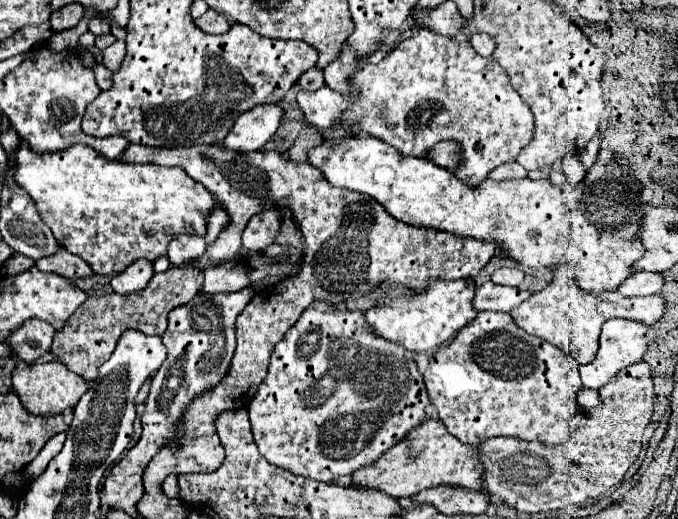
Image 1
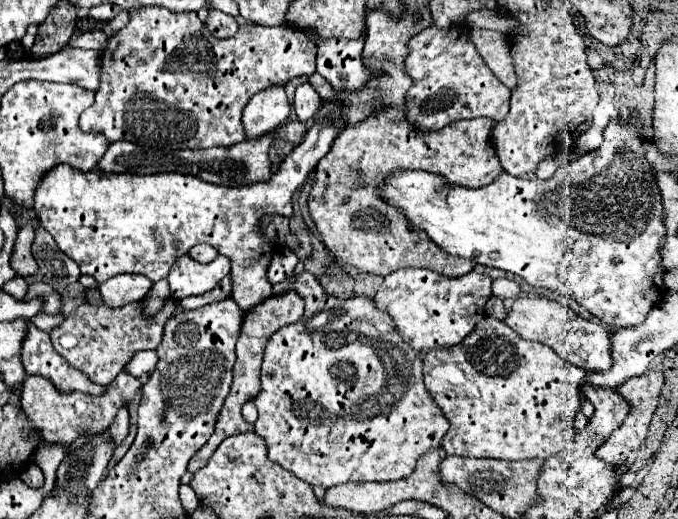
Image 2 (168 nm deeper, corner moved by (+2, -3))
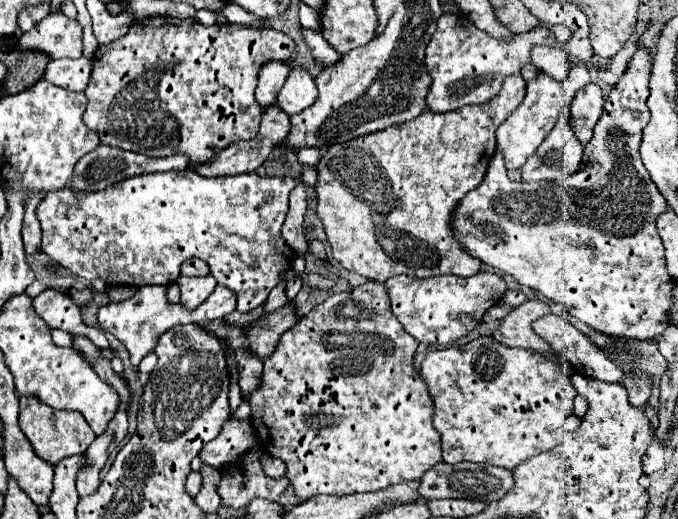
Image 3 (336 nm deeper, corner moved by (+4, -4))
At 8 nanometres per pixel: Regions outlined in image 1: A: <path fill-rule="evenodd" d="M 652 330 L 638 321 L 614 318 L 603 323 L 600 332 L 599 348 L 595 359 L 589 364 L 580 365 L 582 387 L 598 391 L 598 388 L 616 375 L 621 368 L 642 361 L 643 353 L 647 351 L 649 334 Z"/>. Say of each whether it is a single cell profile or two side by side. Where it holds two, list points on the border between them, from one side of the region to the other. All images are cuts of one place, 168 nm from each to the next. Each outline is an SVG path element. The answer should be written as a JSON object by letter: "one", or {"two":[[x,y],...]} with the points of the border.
{"A":"one"}

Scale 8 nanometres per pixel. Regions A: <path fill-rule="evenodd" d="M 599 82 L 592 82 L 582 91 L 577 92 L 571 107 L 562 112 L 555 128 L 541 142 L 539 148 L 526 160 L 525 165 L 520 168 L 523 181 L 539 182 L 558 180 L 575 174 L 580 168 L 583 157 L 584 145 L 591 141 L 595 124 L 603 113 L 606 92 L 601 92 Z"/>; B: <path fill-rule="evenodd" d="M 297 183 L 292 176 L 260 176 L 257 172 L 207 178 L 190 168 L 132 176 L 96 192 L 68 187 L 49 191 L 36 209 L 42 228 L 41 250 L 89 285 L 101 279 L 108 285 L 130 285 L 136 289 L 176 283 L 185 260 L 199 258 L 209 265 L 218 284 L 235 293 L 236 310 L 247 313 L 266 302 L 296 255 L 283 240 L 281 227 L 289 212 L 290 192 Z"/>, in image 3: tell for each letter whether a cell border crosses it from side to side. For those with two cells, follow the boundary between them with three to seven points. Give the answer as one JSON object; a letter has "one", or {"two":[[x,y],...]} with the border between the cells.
{"A":{"two":[[569,108],[569,121],[573,133],[584,144]]},"B":"one"}

